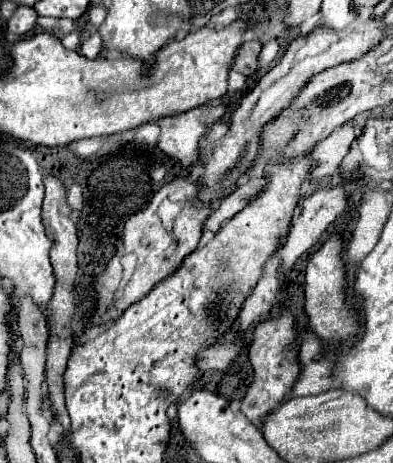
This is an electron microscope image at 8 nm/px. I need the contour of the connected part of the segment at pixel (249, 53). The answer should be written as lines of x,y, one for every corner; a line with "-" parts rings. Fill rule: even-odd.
257,39
245,41
239,47
239,51
237,51
235,59
233,59
231,69
239,71
243,75
253,75
257,71
257,55
259,55
259,51
261,51
261,43

